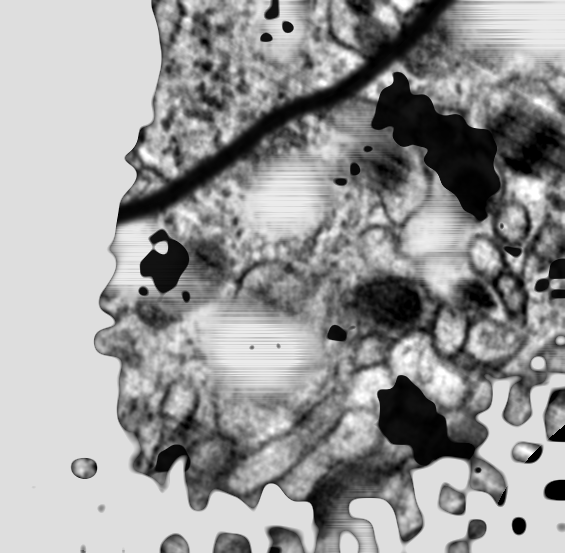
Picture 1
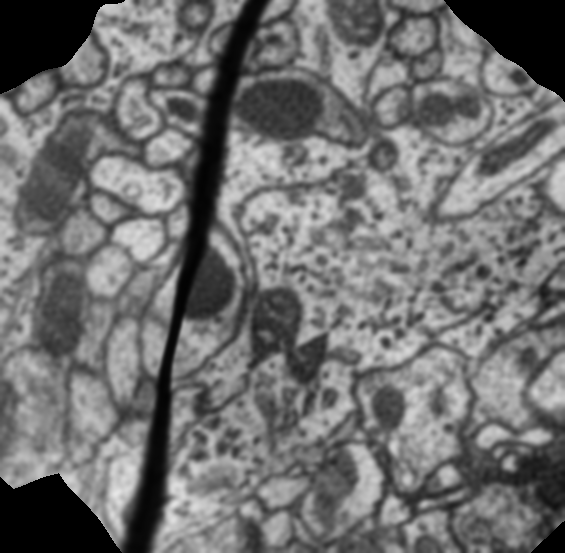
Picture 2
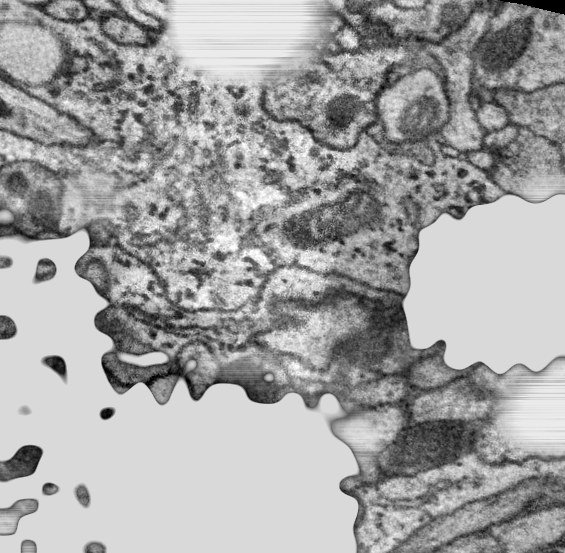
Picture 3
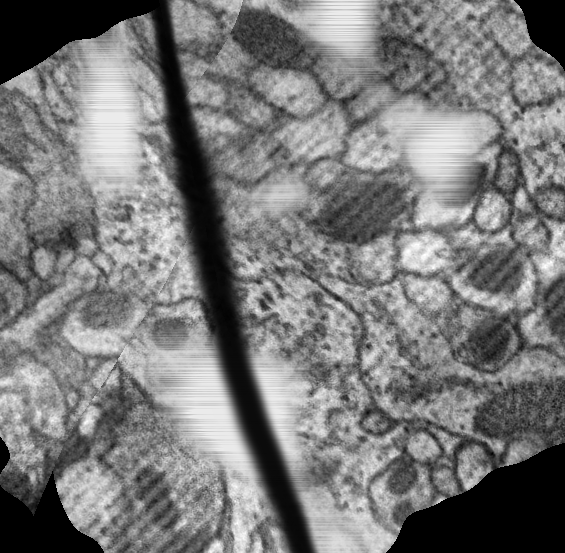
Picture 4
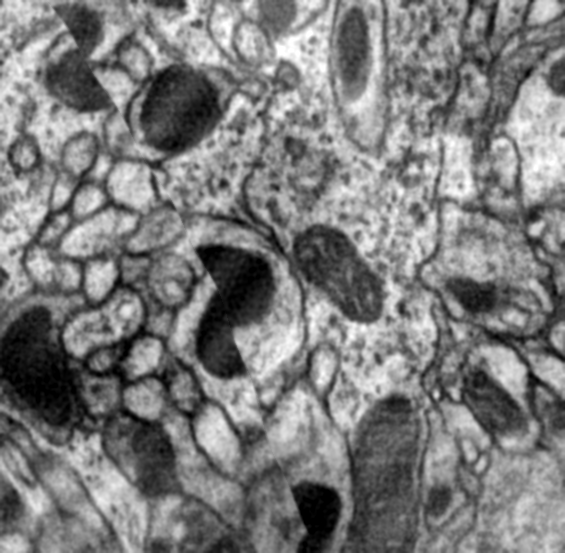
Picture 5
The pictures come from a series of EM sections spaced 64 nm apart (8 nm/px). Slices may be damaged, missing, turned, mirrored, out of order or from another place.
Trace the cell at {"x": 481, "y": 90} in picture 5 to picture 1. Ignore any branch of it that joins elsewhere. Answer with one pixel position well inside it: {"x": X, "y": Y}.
{"x": 163, "y": 17}

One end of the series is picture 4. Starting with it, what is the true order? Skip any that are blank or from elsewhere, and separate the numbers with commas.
4, 3, 1, 2, 5

